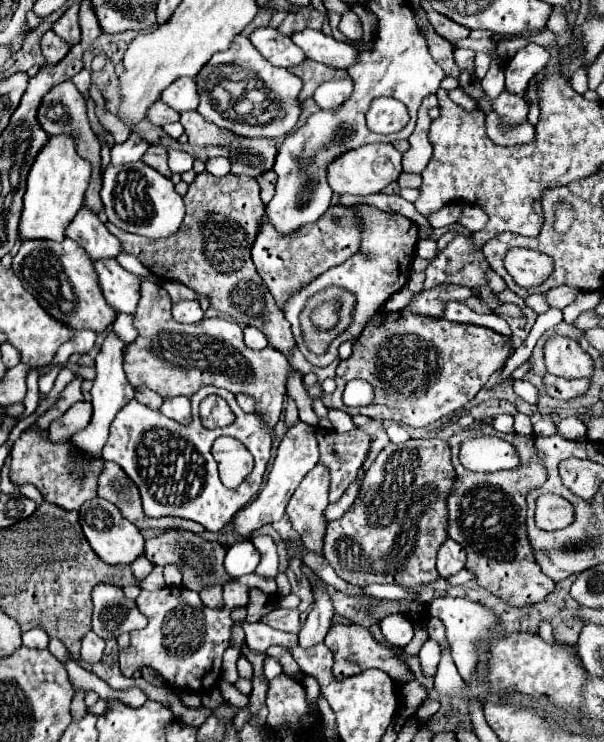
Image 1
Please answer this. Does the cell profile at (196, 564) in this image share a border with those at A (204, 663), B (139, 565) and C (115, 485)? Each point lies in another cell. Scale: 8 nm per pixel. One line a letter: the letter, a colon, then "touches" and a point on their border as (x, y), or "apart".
A: touches (190, 589)
B: touches (149, 560)
C: touches (182, 528)

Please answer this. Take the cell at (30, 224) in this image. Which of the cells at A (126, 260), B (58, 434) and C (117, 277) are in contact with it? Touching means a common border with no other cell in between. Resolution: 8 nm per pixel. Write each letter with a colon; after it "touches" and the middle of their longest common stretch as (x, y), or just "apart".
A: apart
B: apart
C: apart

